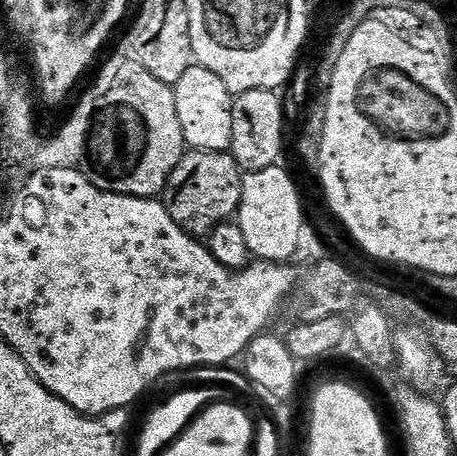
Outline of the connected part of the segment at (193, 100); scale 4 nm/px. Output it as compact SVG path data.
M193 63L187 71L183 71L183 79L177 81L173 93L186 146L190 150L203 153L230 152L233 147L231 111L234 94L230 93L223 79L219 79L219 75L207 71L201 65Z

